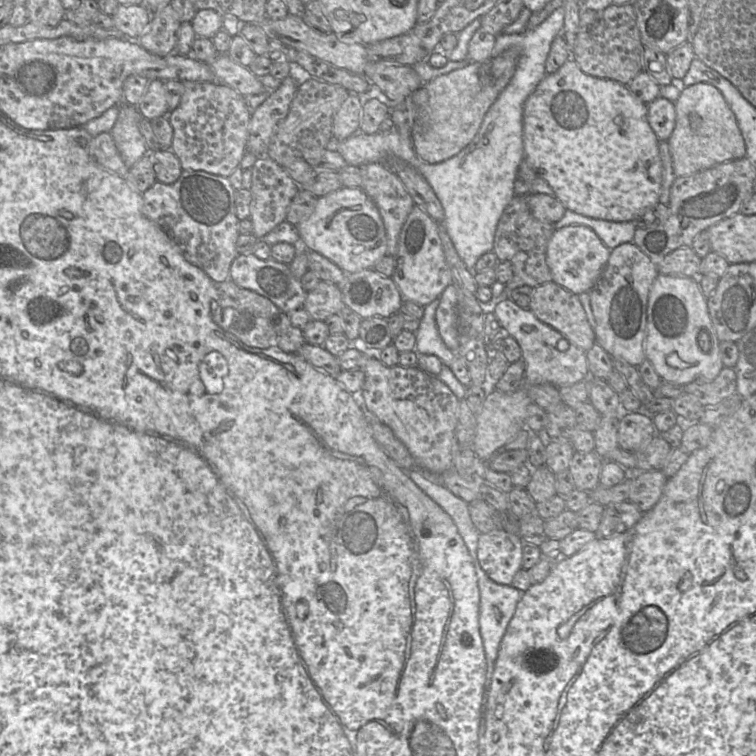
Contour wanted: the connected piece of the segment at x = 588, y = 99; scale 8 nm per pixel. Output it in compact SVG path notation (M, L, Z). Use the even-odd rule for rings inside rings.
M569 58L556 72L546 74L535 90L524 102L523 145L524 158L553 189L555 197L563 206L577 214L608 221L633 221L646 210L659 203L662 185L662 161L659 153L659 140L649 125L647 104L639 100L628 88L611 79L598 78L584 73L573 58Z

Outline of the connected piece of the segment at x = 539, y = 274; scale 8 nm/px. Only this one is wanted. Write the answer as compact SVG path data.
M525 195L513 197L502 213L494 237L493 251L499 262L508 261L513 269L513 277L506 283L503 294L520 286L536 288L552 281L552 274L546 263L546 250L555 230L553 224L541 222L531 214Z

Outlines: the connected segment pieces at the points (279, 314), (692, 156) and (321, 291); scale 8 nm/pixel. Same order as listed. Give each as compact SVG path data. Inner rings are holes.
M230 278L217 284L211 314L214 322L225 332L250 348L280 348L287 353L296 353L306 343L302 330L293 326L288 315L271 300L252 290L239 287Z
M704 82L686 86L674 104L676 123L668 144L676 178L746 157L746 144L735 115L718 88Z
M320 281L317 286L307 292L303 309L311 319L325 321L331 315L341 311L344 305L341 290L331 282Z

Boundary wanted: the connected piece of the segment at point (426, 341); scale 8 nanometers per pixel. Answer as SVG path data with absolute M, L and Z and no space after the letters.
M440 297L424 307L424 315L420 320L420 325L417 331L415 332L415 351L418 354L435 355L445 366L450 367L456 354L445 345L439 335L435 320L435 312L439 303Z

